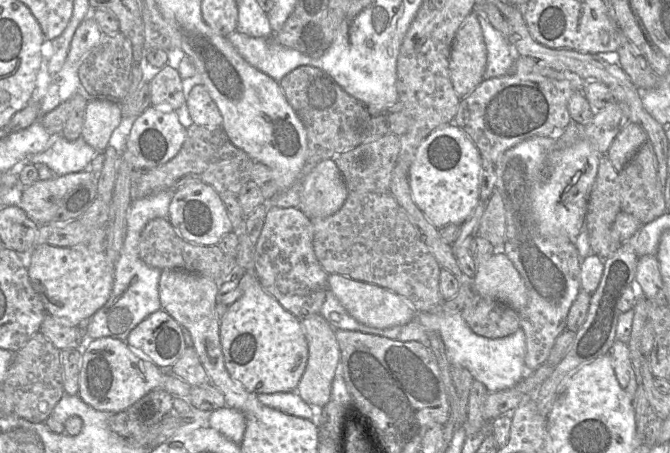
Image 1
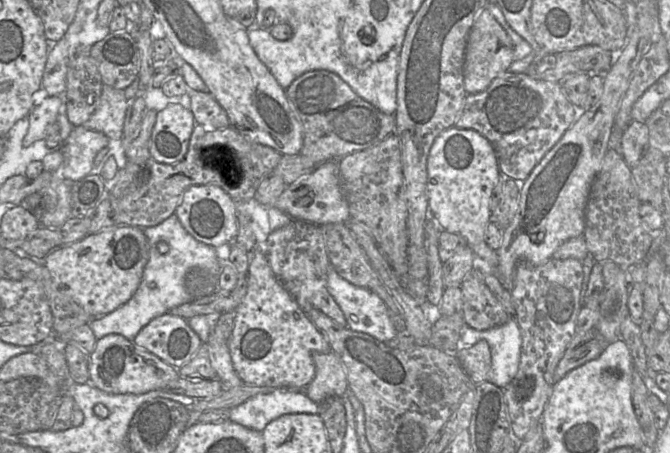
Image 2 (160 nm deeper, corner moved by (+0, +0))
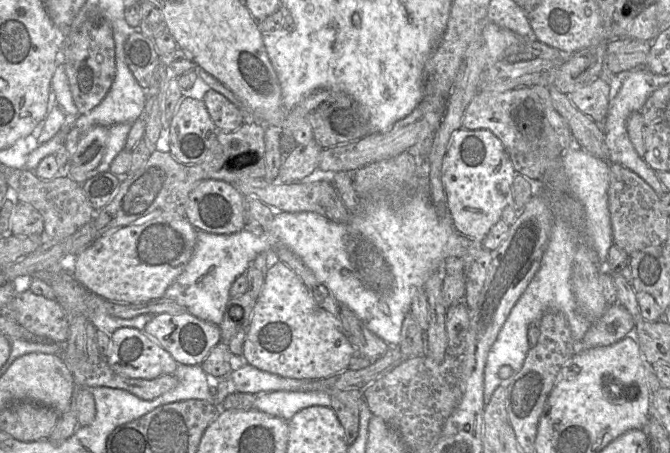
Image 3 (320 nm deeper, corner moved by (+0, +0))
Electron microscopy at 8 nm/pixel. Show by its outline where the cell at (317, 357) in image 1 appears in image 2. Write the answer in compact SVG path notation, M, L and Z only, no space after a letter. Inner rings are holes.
M334 351L316 354L316 372L313 380L303 390L314 402L321 404L330 397L342 397L348 389L346 368Z

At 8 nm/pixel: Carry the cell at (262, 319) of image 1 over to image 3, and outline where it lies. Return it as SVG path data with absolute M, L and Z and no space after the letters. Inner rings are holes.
M272 260L264 273L261 291L255 300L251 321L246 329L242 357L245 363L282 377L319 380L349 369L351 358L357 354L337 319L323 310L298 275L281 260Z

